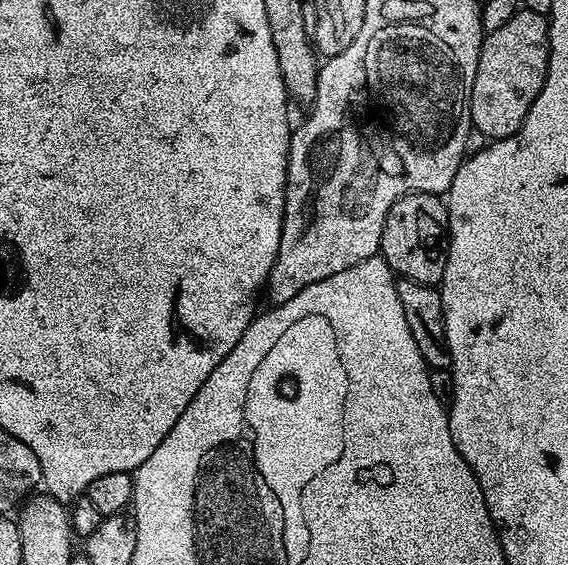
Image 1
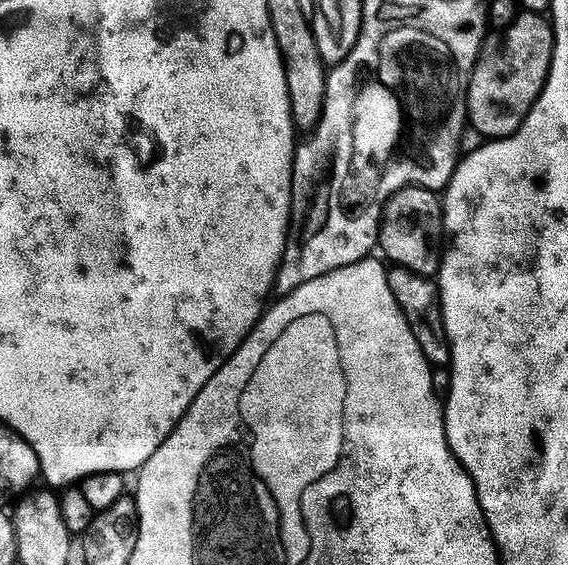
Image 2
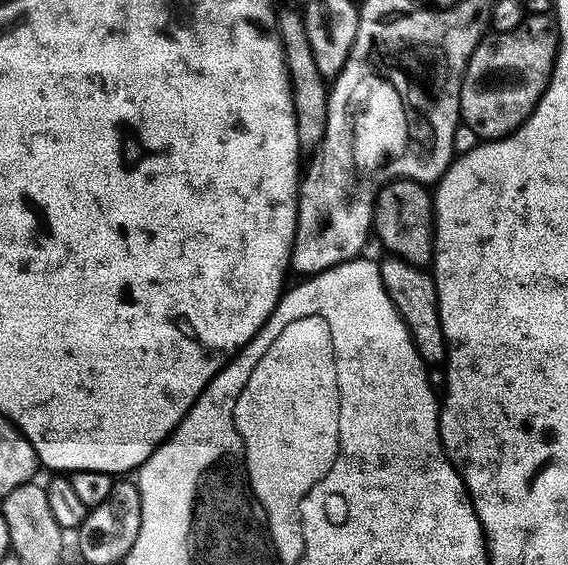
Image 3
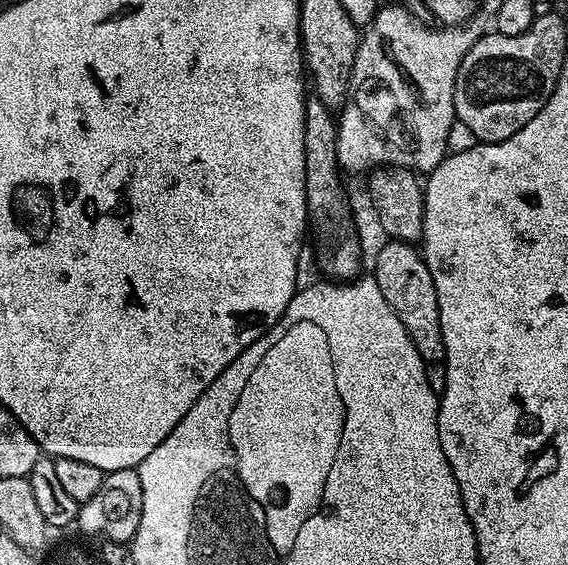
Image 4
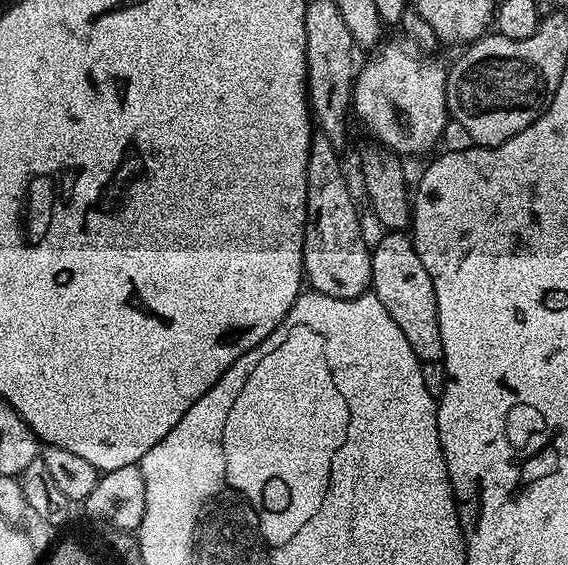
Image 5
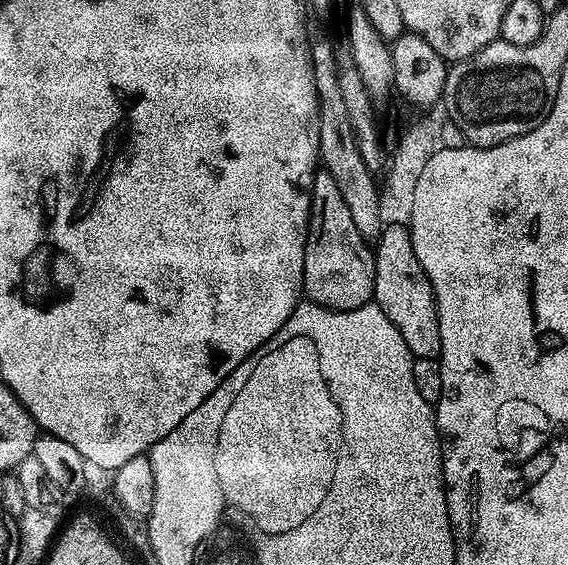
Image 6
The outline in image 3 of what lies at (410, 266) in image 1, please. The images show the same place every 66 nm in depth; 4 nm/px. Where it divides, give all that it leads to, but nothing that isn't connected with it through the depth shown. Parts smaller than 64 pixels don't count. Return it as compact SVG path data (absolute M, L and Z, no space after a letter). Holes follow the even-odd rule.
M389 180L380 193L376 196L376 207L372 209L372 223L374 225L374 236L381 240L389 249L387 250L393 256L401 256L406 262L411 264L419 264L421 266L428 266L432 263L432 237L434 235L434 196L425 185L421 184L419 180Z

